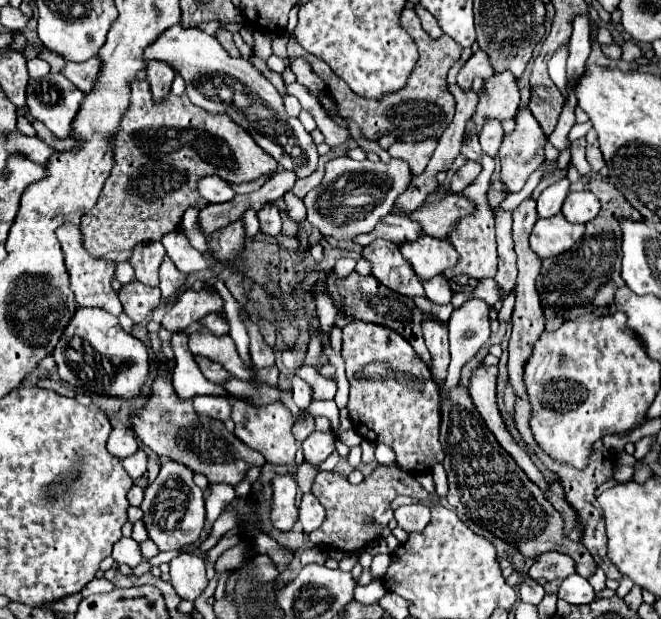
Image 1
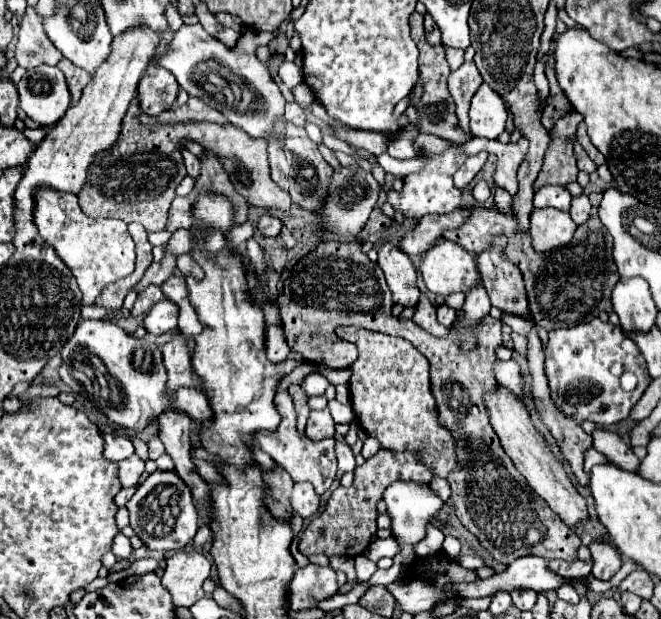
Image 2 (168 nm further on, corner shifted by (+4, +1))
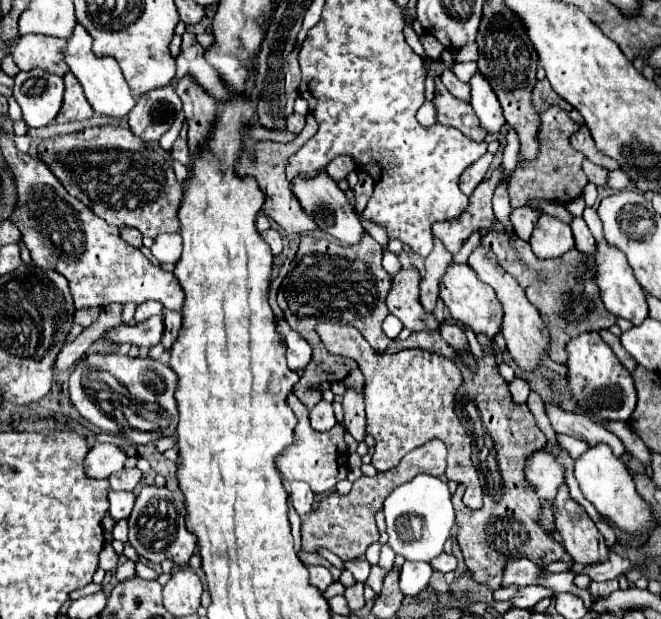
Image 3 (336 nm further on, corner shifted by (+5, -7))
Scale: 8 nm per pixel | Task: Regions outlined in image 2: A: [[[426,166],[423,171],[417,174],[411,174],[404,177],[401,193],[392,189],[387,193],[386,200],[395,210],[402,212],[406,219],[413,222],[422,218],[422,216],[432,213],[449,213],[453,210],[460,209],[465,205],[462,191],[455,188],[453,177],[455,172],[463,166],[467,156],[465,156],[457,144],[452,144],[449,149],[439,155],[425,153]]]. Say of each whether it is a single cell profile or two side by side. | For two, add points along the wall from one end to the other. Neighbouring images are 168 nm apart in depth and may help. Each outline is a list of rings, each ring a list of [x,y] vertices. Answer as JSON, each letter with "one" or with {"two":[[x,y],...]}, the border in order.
{"A":"one"}

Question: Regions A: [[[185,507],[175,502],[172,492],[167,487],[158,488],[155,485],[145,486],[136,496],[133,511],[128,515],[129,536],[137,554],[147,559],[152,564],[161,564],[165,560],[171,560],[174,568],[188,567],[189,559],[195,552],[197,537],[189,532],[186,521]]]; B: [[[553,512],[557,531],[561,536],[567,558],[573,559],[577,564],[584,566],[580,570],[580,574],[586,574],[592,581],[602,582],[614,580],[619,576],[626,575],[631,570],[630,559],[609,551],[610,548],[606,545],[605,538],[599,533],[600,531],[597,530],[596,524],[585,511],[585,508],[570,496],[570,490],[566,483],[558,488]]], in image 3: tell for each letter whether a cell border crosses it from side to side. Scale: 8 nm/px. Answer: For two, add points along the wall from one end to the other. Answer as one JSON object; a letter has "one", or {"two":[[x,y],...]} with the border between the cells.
{"A":"one","B":{"two":[[610,552],[606,559],[584,566]]}}

